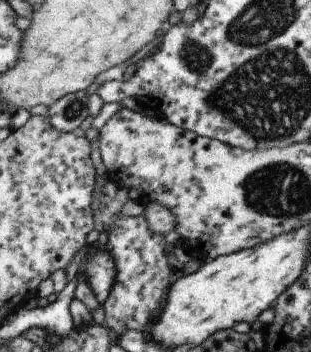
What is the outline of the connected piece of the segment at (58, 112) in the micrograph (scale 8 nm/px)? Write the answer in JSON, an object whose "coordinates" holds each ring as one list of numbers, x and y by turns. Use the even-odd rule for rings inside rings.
{"coordinates":[[85,90,65,95,50,106,49,115,53,126,61,132,78,129,90,113,90,94]]}

